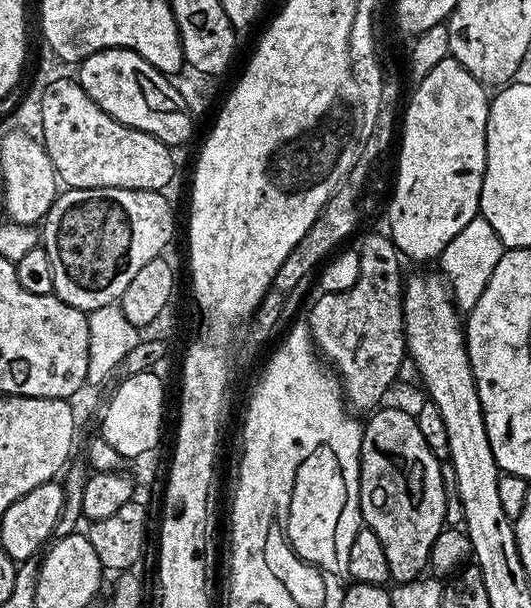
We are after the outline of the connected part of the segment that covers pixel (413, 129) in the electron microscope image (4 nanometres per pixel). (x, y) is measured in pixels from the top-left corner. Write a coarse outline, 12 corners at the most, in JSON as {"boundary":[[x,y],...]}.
{"boundary":[[450,56],[414,83],[387,218],[438,259],[479,214],[489,90]]}

